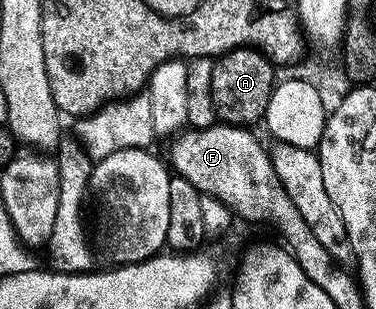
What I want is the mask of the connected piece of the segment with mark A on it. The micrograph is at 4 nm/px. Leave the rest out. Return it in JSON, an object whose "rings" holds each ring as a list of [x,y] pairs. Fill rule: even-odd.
{"rings":[[[252,47],[236,49],[216,58],[213,76],[213,94],[217,116],[224,124],[238,127],[253,127],[264,118],[267,107],[273,98],[273,90],[279,84],[278,70],[274,62],[260,49]]]}

